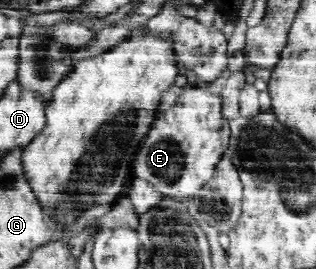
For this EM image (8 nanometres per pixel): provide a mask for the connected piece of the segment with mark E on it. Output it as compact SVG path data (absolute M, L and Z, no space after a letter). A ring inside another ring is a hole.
M184 87L176 105L171 106L157 117L151 126L151 131L141 141L138 154L134 159L131 171L132 177L148 181L162 196L168 195L176 201L184 197L192 197L198 189L213 179L216 165L220 162L229 147L229 122L223 121L220 114L220 97L210 96L200 87Z

